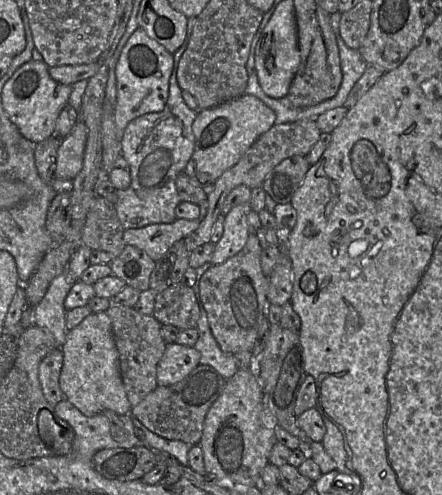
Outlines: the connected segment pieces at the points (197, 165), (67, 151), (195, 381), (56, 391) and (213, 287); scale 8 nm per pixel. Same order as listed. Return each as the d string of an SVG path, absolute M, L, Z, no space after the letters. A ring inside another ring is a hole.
M247 93L215 108L198 111L192 126L194 151L184 173L202 187L211 188L262 134L275 125L275 119L276 114L271 108Z
M79 119L70 134L61 141L54 171L55 178L73 180L80 172L83 166L87 135L87 127Z
M199 364L180 382L170 386L157 386L137 406L131 408L130 414L151 432L163 438L198 445L206 414L225 384L226 379L214 368Z
M57 348L49 352L39 364L39 382L45 399L53 407L64 398L59 385L63 358L62 349Z
M249 234L244 248L235 256L222 264L212 265L202 275L200 280L200 297L207 313L211 332L221 350L230 354L243 351L252 351L257 339L259 327L264 318L267 318L268 277L261 268L262 247L256 234Z

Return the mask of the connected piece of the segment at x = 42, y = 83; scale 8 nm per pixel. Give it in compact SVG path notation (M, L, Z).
M31 60L21 65L5 83L2 105L9 119L28 140L39 143L54 135L55 124L63 108L69 104L72 86L53 80L44 61Z

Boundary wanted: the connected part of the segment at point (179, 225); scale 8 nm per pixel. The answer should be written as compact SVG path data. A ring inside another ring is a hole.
M175 219L171 223L150 224L127 229L123 233L126 245L143 250L153 260L160 260L178 241L184 240L200 225L201 220Z

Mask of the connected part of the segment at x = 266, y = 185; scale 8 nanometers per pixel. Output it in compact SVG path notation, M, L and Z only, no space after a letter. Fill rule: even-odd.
M305 156L286 158L266 177L262 187L277 204L290 203L310 166Z

